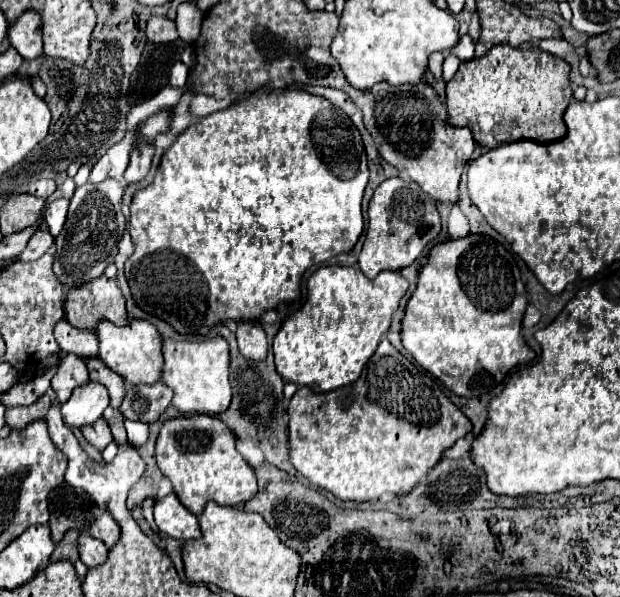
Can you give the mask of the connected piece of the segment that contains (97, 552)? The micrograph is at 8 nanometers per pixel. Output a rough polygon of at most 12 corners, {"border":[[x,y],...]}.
{"border":[[90,535],[78,537],[80,559],[86,567],[106,561],[108,547]]}

